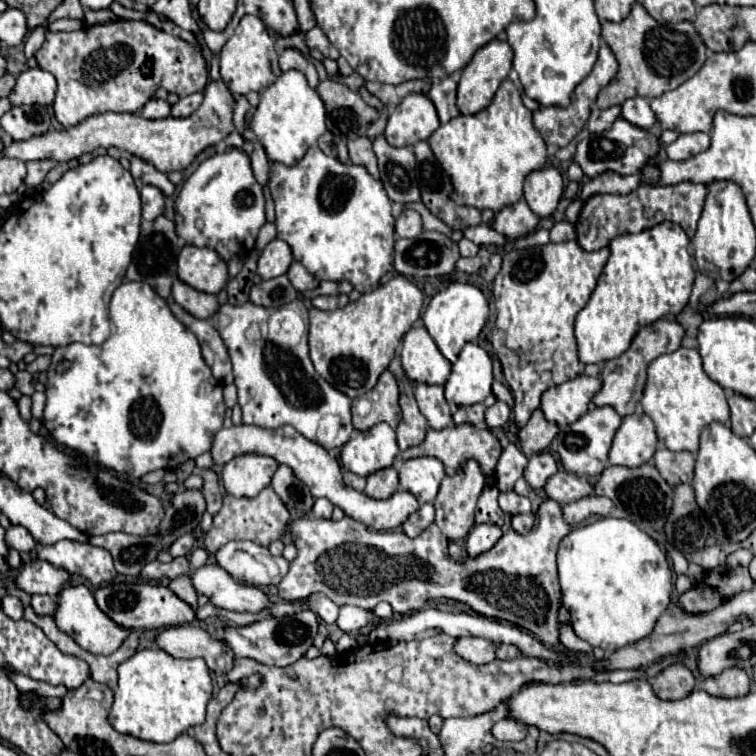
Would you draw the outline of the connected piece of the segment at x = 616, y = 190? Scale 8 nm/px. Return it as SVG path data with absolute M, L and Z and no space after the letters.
M606 171L594 179L590 179L584 187L582 187L582 195L580 199L586 201L596 193L608 193L608 195L628 195L630 191L638 189L642 183L642 175L616 175L612 171Z

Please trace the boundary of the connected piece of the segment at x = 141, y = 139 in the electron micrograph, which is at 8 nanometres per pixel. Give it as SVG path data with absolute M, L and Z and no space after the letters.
M218 79L210 81L206 85L206 97L204 103L184 119L144 119L134 113L94 113L86 121L78 123L76 127L68 127L62 131L50 129L42 137L34 137L22 143L14 143L4 147L6 157L16 157L22 161L32 161L32 159L54 159L60 163L66 163L70 159L78 159L84 153L92 153L98 147L116 147L120 151L128 151L146 163L154 165L162 173L170 171L184 171L186 167L192 165L196 155L204 151L210 145L216 145L220 139L228 137L234 131L234 97L230 95L228 87Z

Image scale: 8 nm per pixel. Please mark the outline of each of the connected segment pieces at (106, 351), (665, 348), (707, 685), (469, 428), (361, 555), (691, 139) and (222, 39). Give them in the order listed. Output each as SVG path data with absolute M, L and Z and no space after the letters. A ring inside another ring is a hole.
M140 281L122 283L112 295L110 309L112 309L114 333L102 345L70 343L66 347L58 347L56 353L52 355L52 365L48 369L48 383L46 383L44 425L58 443L62 443L70 449L76 449L76 451L84 453L86 457L98 461L100 465L104 465L108 469L114 469L114 471L120 471L120 473L128 473L132 477L142 477L142 475L146 475L150 471L156 471L156 469L176 469L184 461L196 459L198 455L202 455L210 449L210 435L214 431L218 431L218 427L222 427L224 411L226 411L226 405L224 405L224 399L222 399L222 385L210 375L210 367L206 367L206 363L202 363L202 353L200 353L200 347L198 347L198 339L194 339L194 333L186 331L186 327L170 313L166 301L148 283L140 283ZM64 361L68 363L66 369L62 369Z
M660 319L660 321L654 321L652 325L642 327L626 353L622 353L616 359L606 361L606 365L602 369L602 389L594 395L592 403L598 405L598 407L600 405L610 405L622 417L632 415L634 409L636 409L636 403L642 399L646 377L648 377L646 369L648 369L650 361L654 361L658 355L676 351L680 347L680 343L682 343L682 337L684 337L684 327L680 323L676 323L676 321Z
M732 667L720 675L706 677L700 683L700 689L714 697L744 697L750 691L750 677L744 669Z
M450 425L450 427L440 429L440 431L428 429L424 443L420 443L418 447L410 447L410 451L402 451L402 453L398 455L398 459L400 459L400 461L406 461L406 459L412 459L412 457L426 457L426 455L430 455L430 457L436 457L436 459L440 459L440 461L444 463L448 475L458 473L458 469L460 469L466 461L474 459L474 461L478 461L478 465L482 467L486 485L490 487L490 485L494 485L494 469L496 469L496 463L498 463L498 459L500 459L500 453L502 453L502 447L500 447L498 439L492 435L490 429L486 429L486 427L478 429L478 427L474 427L474 425L458 425L458 427L456 427L456 425Z
M546 499L540 503L536 511L534 527L528 535L518 535L514 531L504 533L498 543L478 557L466 555L464 561L454 561L442 547L442 533L436 525L430 525L418 539L410 539L402 531L374 531L362 525L360 521L354 521L350 517L344 517L340 521L332 519L314 519L314 517L302 517L298 521L290 523L290 533L294 539L294 545L298 549L298 557L290 563L290 571L278 585L278 595L286 601L308 601L314 593L324 593L330 597L336 605L354 605L362 607L366 611L374 611L374 607L380 601L388 601L392 609L400 615L416 613L424 607L428 599L454 599L460 603L466 603L476 613L490 617L490 619L502 619L516 627L532 631L544 645L556 647L560 645L558 639L558 611L562 605L562 593L558 579L556 555L560 541L570 533L572 527L568 525L562 514L562 508L552 499Z
M686 133L680 135L674 143L666 145L666 155L672 161L684 161L692 155L698 155L710 147L710 135L708 133Z
M226 27L224 31L220 31L220 33L216 33L216 31L210 31L210 29L206 29L204 31L204 41L206 41L206 45L214 51L214 55L218 55L220 53L220 49L224 47L224 43L228 41L228 37L232 35L232 31L234 31L234 27Z

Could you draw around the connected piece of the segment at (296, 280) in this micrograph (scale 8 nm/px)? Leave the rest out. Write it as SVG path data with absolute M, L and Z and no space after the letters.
M294 261L290 265L288 279L290 279L290 283L294 285L296 291L310 291L310 289L318 287L318 279L314 275L310 275L308 269L302 263L298 263L298 261Z

